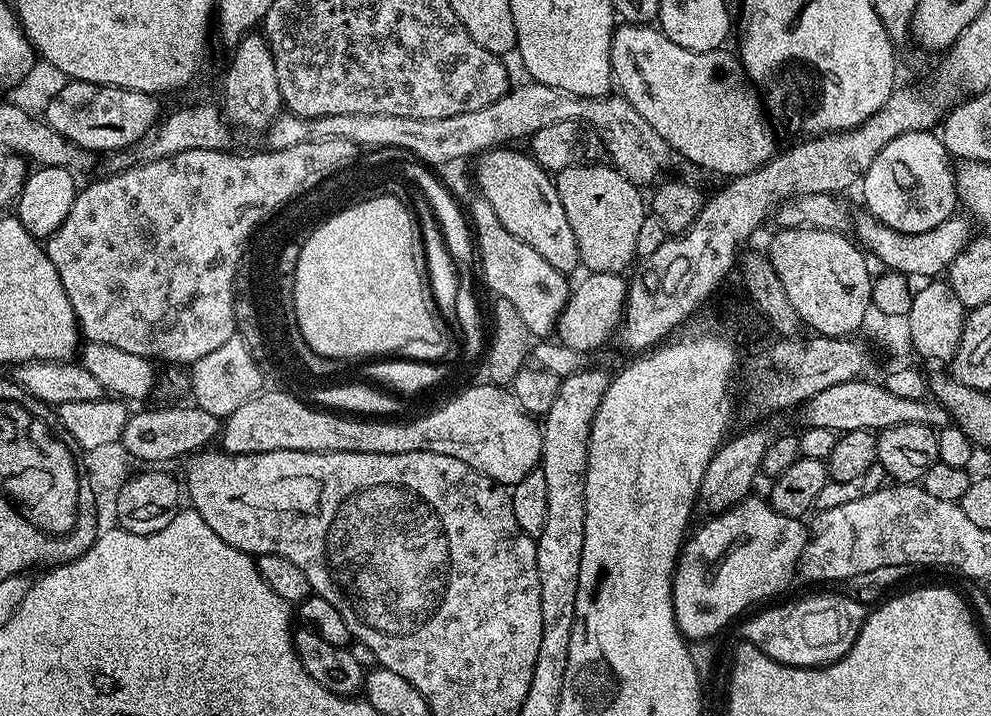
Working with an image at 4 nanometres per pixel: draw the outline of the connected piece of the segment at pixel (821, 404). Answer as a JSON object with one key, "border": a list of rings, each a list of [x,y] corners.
{"border":[[[868,378],[851,380],[850,382],[838,382],[838,386],[829,386],[827,390],[822,390],[814,394],[814,398],[805,400],[799,409],[801,425],[804,428],[821,428],[830,430],[837,434],[843,434],[850,430],[883,430],[895,424],[921,424],[933,430],[945,428],[950,423],[948,411],[941,404],[936,403],[931,398],[915,400],[914,398],[897,398],[895,394],[890,394],[883,386],[883,383],[871,384]]]}

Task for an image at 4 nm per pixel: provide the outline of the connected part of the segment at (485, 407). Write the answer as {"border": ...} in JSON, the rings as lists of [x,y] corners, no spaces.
{"border":[[[483,382],[484,384],[476,384],[473,388],[464,388],[457,396],[452,396],[445,402],[441,408],[436,408],[433,412],[428,412],[425,416],[420,416],[417,420],[402,420],[403,418],[361,418],[359,415],[337,414],[332,410],[325,410],[323,407],[313,406],[303,399],[296,396],[289,399],[289,396],[281,390],[275,392],[267,392],[261,390],[255,396],[251,396],[246,402],[242,402],[242,406],[238,406],[238,410],[234,410],[234,414],[223,417],[222,431],[218,437],[218,444],[221,449],[230,454],[262,454],[263,452],[273,452],[274,450],[298,450],[299,452],[353,452],[354,454],[410,454],[411,452],[433,452],[434,454],[450,454],[450,458],[458,458],[458,462],[466,462],[466,466],[470,466],[474,470],[478,470],[478,474],[486,474],[486,478],[490,478],[496,484],[511,486],[522,482],[522,478],[526,478],[526,474],[530,474],[538,467],[540,455],[542,454],[542,428],[533,417],[522,410],[522,406],[512,397],[511,391],[507,387],[493,384],[491,382]]]}

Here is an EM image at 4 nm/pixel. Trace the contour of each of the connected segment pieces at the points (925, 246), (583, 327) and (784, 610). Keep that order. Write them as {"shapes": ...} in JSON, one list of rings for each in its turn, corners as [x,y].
{"shapes":[[[[860,210],[860,213],[854,216],[854,232],[855,228],[857,236],[855,239],[859,241],[863,251],[869,257],[877,256],[885,264],[885,269],[900,273],[907,278],[939,277],[947,271],[949,265],[954,262],[954,258],[958,258],[958,254],[962,254],[962,250],[974,238],[973,221],[964,214],[954,214],[946,222],[934,226],[934,230],[926,230],[922,234],[906,234],[878,222],[868,211]]],[[[588,272],[585,275],[585,280],[575,281],[574,287],[568,293],[568,301],[566,302],[566,306],[562,311],[560,311],[560,317],[556,320],[556,330],[554,333],[555,339],[559,341],[559,343],[565,344],[566,346],[570,346],[570,350],[582,350],[583,352],[587,352],[589,354],[595,353],[595,348],[600,348],[604,343],[607,342],[608,339],[615,337],[617,335],[618,329],[624,318],[624,303],[626,302],[626,298],[628,297],[628,280],[625,279],[623,275],[619,272]]],[[[820,594],[780,606],[769,605],[743,624],[742,638],[780,664],[819,667],[840,660],[852,649],[868,613],[867,605],[848,596]]]]}

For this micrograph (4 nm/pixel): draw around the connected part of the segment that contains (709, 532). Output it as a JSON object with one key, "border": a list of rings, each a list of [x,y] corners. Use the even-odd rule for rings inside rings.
{"border":[[[749,498],[733,504],[731,508],[709,515],[700,529],[685,539],[672,574],[672,605],[674,618],[681,636],[692,642],[708,642],[715,632],[720,632],[735,616],[740,616],[751,604],[759,600],[771,601],[798,572],[800,555],[804,553],[806,524],[803,519],[795,520],[773,510],[767,499]]]}

